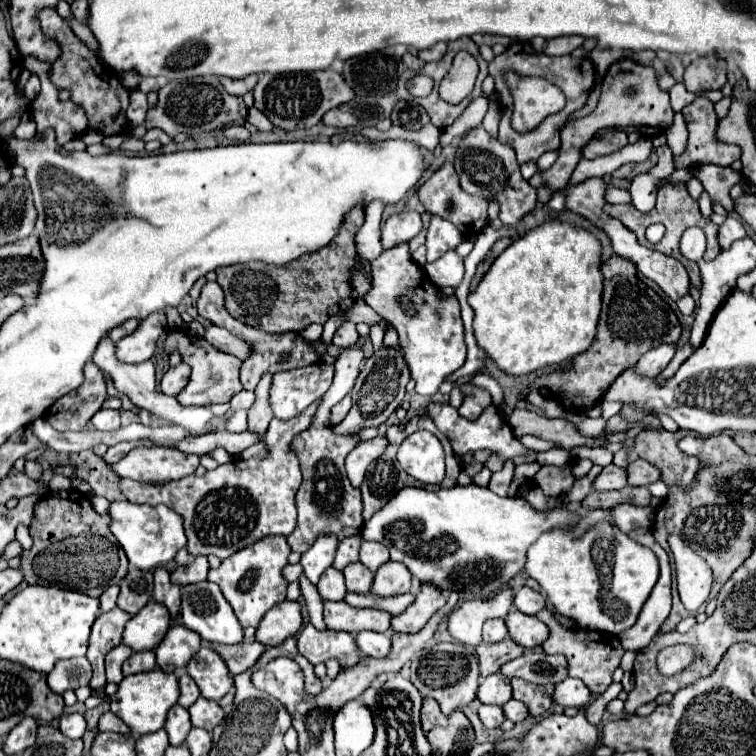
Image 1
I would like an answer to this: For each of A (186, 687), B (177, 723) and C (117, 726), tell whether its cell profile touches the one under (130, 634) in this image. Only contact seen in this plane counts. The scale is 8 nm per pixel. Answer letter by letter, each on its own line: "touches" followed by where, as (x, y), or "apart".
A: apart
B: apart
C: apart

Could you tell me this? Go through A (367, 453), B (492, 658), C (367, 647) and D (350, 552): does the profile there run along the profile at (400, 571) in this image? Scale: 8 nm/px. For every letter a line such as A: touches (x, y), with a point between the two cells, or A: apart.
A: apart
B: apart
C: apart
D: apart

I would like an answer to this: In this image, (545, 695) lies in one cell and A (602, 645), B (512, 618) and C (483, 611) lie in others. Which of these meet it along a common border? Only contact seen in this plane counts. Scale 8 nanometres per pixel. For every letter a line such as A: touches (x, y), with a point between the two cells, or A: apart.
A: apart
B: apart
C: apart

